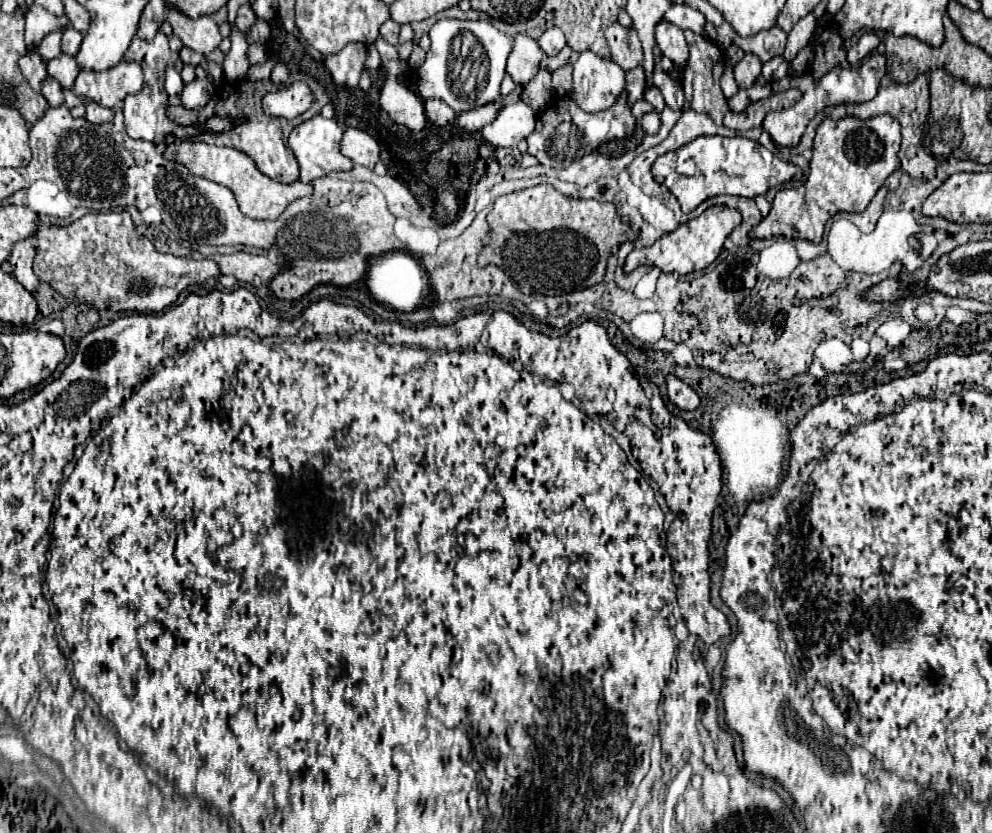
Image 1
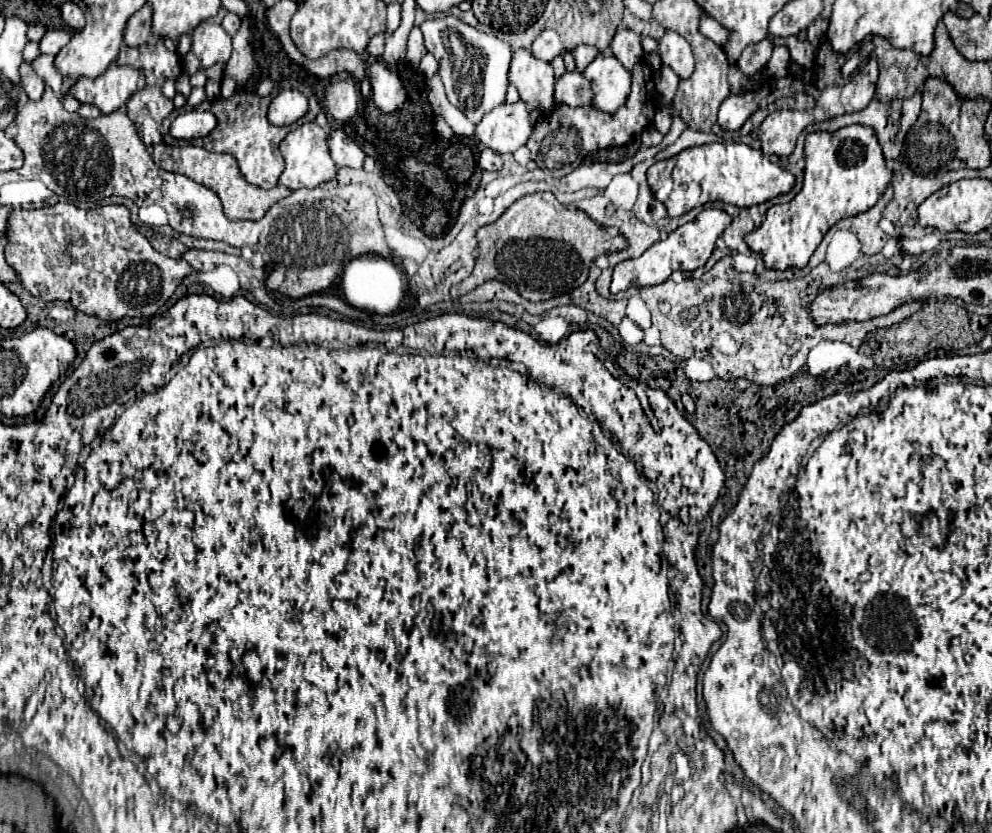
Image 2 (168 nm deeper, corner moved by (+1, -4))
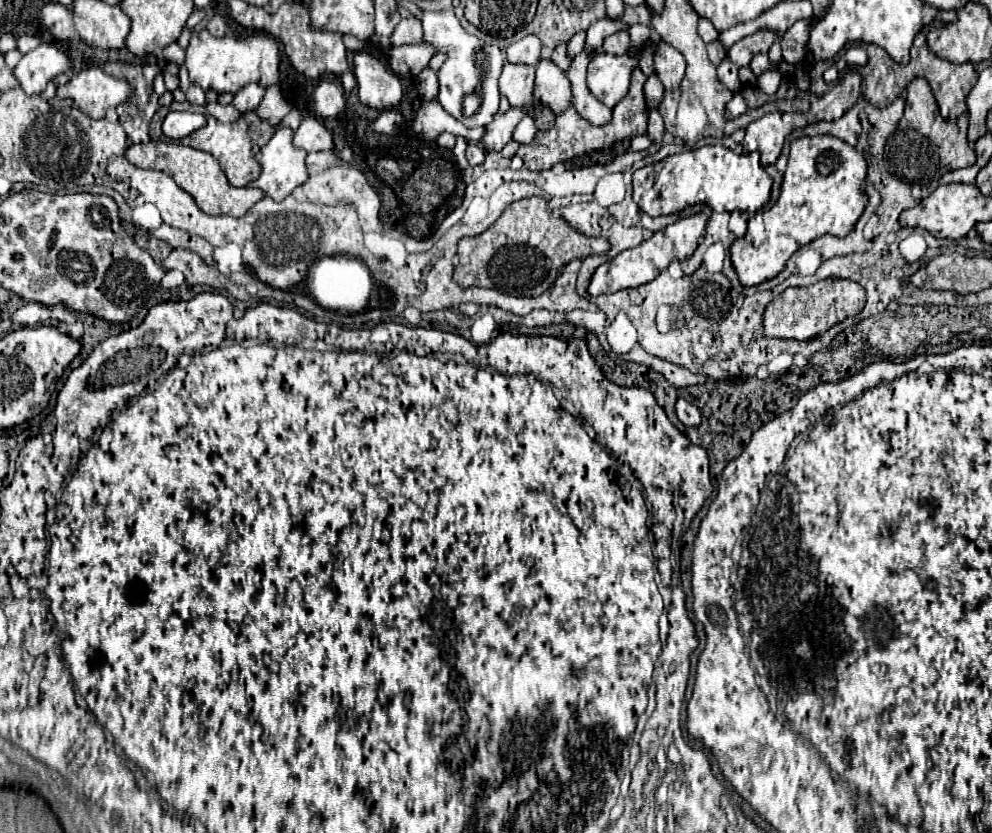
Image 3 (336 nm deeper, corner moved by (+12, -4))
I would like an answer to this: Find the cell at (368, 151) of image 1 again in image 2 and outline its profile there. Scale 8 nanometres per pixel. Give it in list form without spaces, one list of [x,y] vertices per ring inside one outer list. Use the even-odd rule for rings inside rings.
[[[341,128],[329,130],[327,146],[329,146],[331,158],[333,158],[333,162],[337,164],[337,168],[343,168],[343,166],[361,168],[361,166],[363,166],[365,152],[363,152]]]

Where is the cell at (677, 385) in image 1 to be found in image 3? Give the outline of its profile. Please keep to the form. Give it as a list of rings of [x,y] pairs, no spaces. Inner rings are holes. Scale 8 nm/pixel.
[[[678,398],[676,414],[678,414],[678,420],[684,426],[698,426],[700,424],[700,410],[694,404],[690,404],[688,400],[684,400],[684,398]]]

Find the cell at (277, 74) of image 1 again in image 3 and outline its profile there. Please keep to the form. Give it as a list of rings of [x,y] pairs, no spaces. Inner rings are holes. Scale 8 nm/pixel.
[[[248,84],[246,88],[242,88],[236,96],[234,96],[234,106],[240,110],[240,112],[248,112],[248,110],[254,110],[260,106],[262,98],[264,98],[264,92],[266,88],[262,88],[260,84]]]

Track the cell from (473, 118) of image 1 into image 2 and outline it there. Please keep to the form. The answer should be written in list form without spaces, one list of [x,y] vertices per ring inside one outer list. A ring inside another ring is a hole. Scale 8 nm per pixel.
[[[565,72],[557,80],[557,102],[567,106],[593,106],[593,90],[583,72]]]

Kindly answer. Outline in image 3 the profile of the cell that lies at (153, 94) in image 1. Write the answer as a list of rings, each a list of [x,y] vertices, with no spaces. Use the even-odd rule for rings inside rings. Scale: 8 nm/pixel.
[[[106,62],[106,74],[124,78],[132,86],[130,98],[118,106],[120,122],[132,144],[148,142],[148,126],[154,112],[160,108],[158,96],[152,90],[152,80],[160,72],[158,64],[126,64],[126,62]]]

